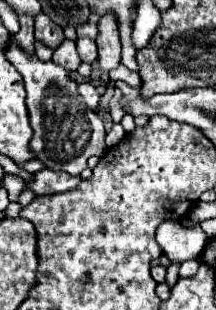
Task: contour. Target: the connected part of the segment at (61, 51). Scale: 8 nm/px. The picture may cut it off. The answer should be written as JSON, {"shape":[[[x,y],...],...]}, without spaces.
{"shape":[[[64,40],[56,50],[54,50],[54,58],[52,58],[56,64],[60,64],[60,66],[64,66],[66,70],[70,70],[70,72],[74,72],[74,70],[78,70],[78,66],[80,66],[80,56],[78,56],[78,52],[76,52],[76,44],[72,42],[72,40]]]}

